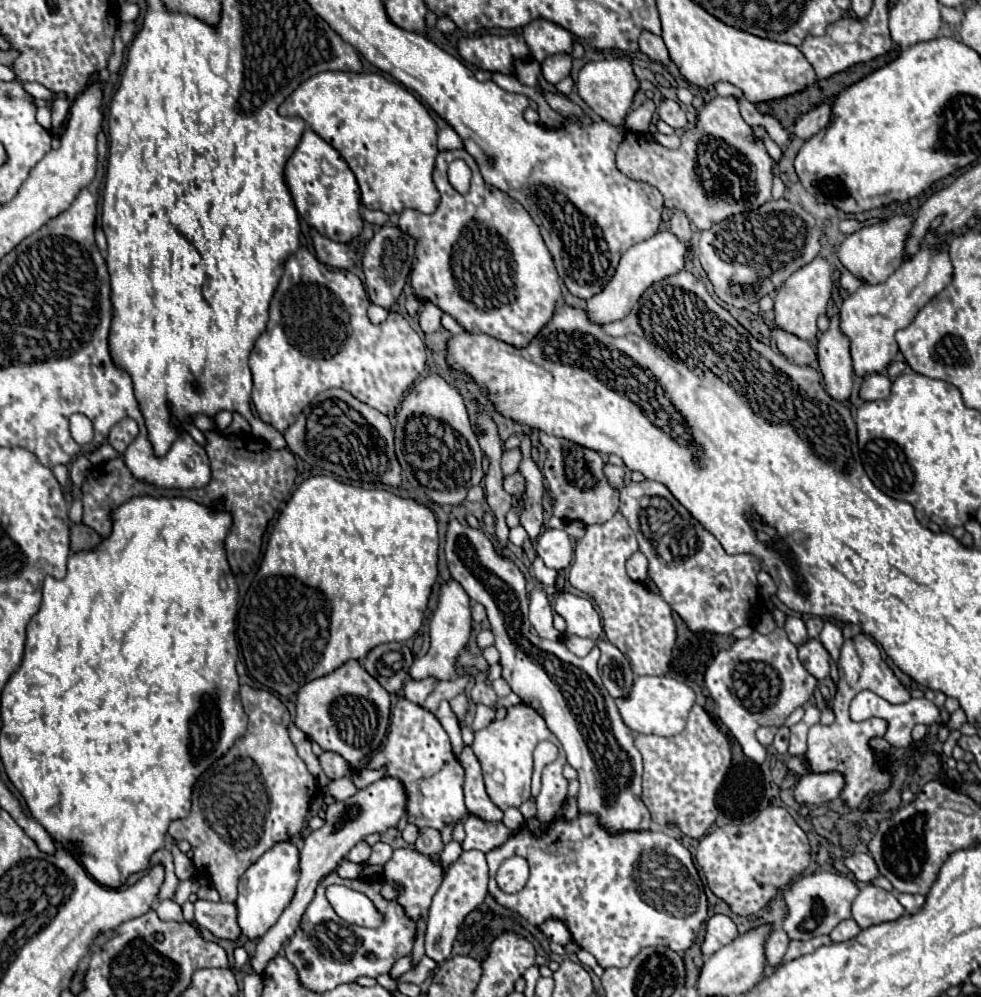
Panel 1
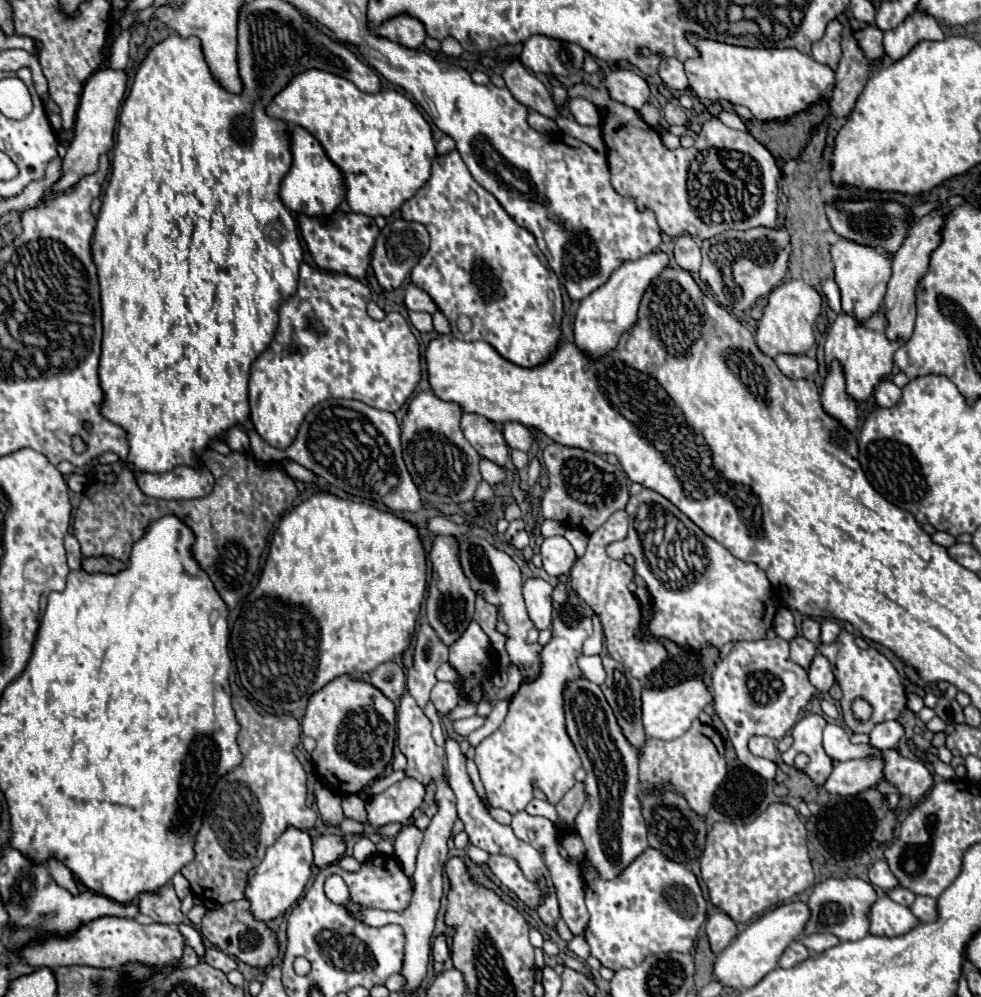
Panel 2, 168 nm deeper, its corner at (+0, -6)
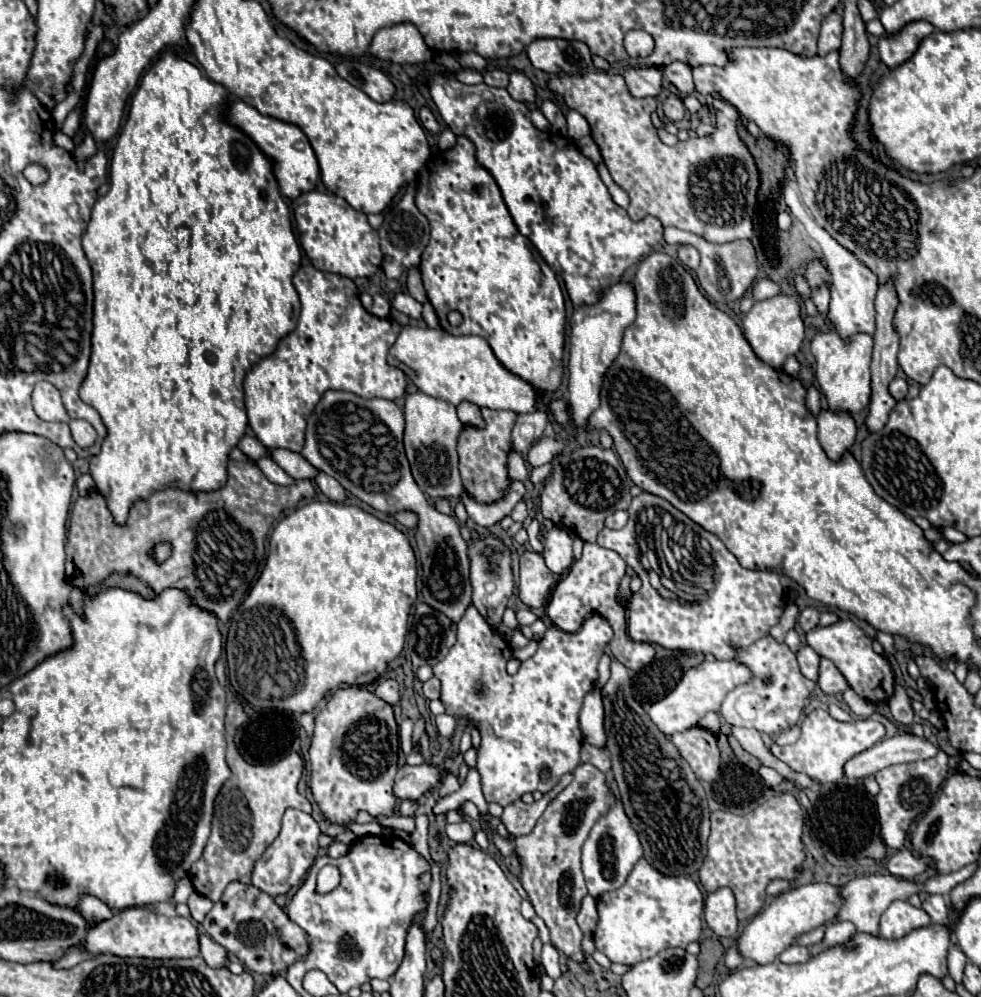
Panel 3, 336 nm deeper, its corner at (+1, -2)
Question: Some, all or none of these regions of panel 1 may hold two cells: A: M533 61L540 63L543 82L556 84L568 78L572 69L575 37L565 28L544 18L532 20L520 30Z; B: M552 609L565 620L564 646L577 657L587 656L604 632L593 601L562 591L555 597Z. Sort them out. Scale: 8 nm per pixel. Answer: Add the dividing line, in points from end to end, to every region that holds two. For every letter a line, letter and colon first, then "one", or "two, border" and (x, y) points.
A: two, border (570, 55), (568, 53), (554, 53), (540, 63)
B: two, border (597, 638), (571, 635), (565, 643)

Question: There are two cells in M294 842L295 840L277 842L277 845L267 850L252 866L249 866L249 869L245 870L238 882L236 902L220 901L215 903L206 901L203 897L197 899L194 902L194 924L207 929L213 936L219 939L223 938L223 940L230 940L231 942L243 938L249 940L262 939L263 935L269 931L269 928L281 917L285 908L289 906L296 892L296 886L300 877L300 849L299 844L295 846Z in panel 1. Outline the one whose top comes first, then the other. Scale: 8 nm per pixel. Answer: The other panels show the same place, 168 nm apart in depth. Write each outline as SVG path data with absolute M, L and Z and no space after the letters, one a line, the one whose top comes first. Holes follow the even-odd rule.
M295 840L277 842L242 874L234 903L238 911L237 923L244 939L262 939L291 903L300 877L300 849L299 844L295 846L294 842Z
M203 897L194 902L194 924L207 929L213 936L235 942L243 939L241 927L237 923L235 903L211 902Z

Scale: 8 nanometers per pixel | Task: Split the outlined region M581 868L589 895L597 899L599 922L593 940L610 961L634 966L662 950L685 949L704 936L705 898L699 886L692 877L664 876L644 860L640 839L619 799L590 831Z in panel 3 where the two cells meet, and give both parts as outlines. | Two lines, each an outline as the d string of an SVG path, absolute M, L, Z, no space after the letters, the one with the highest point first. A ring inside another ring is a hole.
M616 798L616 805L608 810L606 816L596 821L583 845L581 868L589 895L599 899L607 892L621 888L640 858L643 858L640 839L630 825L630 819L626 816L622 803Z
M640 858L621 888L597 899L599 922L593 940L610 961L634 966L668 948L687 948L704 936L704 902L692 877L664 876Z

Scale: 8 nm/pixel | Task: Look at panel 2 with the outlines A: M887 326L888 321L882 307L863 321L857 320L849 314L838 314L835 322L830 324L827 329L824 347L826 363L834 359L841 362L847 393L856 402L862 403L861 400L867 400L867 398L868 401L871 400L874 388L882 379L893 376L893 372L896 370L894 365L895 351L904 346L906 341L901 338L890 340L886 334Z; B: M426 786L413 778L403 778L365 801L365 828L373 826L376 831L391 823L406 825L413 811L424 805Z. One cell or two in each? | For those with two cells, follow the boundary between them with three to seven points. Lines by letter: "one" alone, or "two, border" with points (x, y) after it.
A: one
B: one

